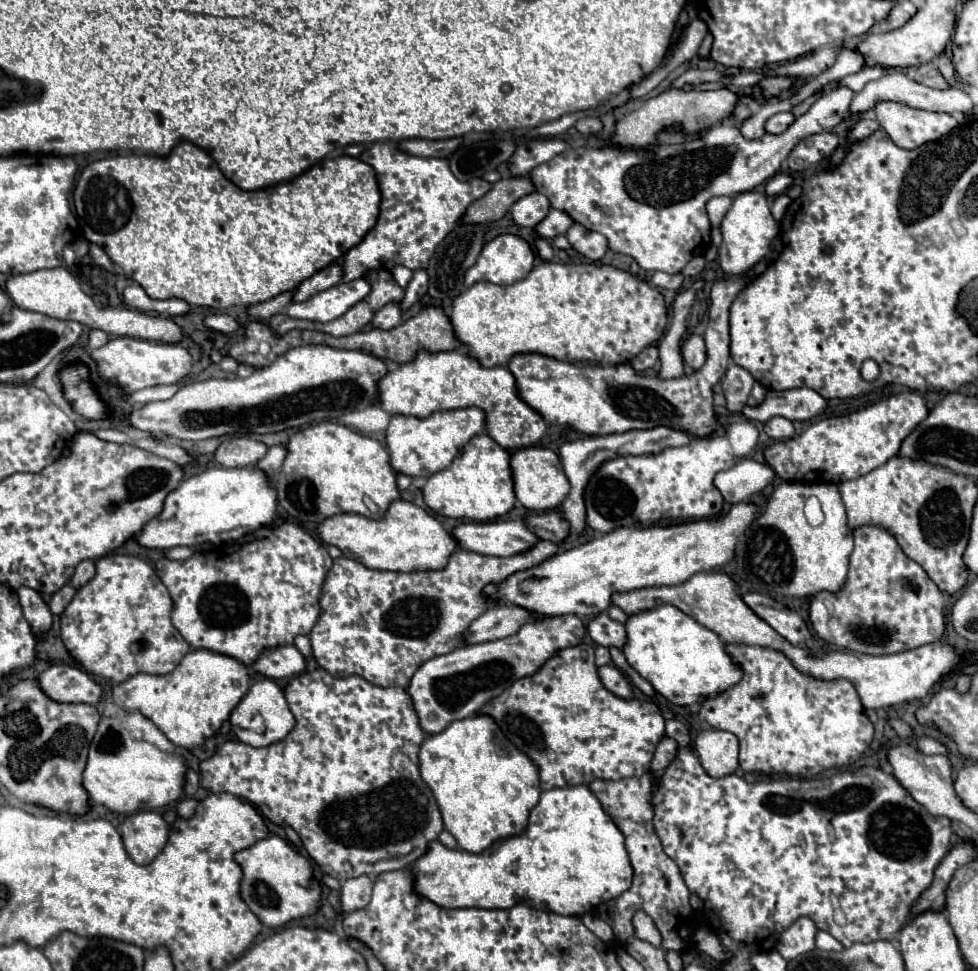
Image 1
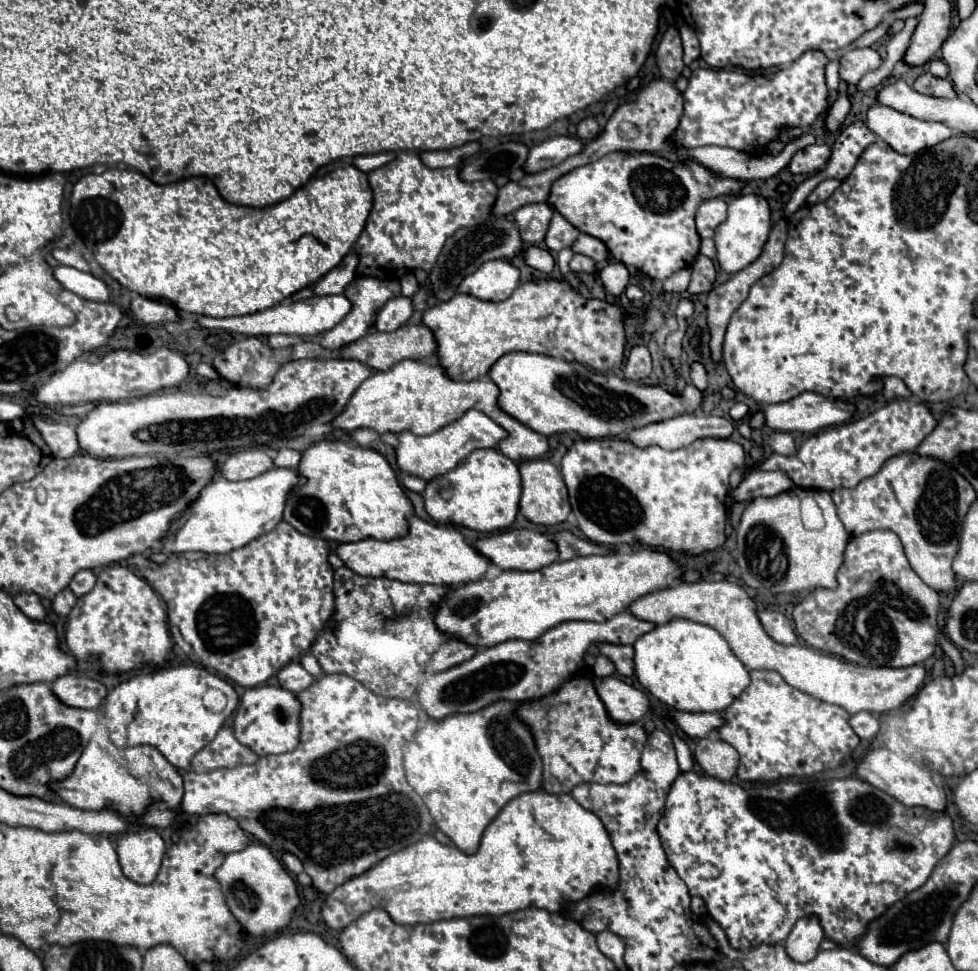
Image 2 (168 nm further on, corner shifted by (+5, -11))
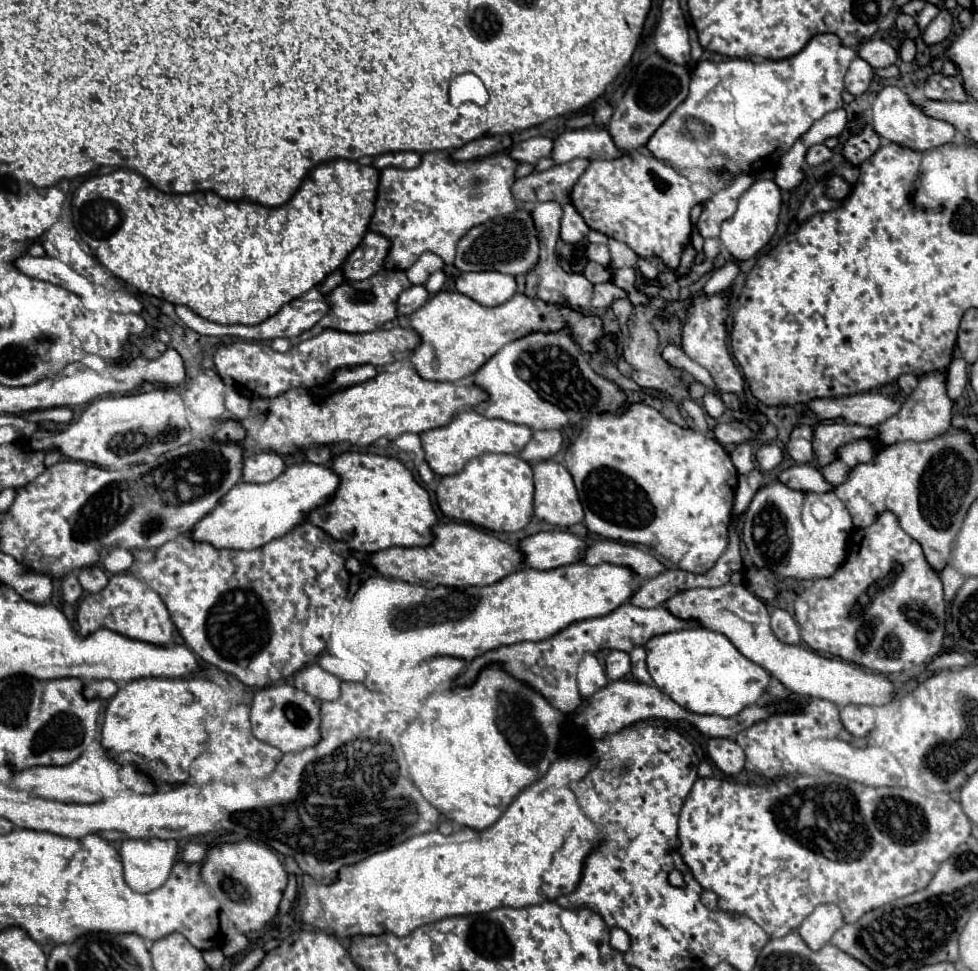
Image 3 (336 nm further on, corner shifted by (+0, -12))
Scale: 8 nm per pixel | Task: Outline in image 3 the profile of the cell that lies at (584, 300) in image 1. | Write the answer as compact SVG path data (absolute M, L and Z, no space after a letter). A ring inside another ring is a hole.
M440 291L414 311L408 321L420 337L418 347L408 353L418 375L428 381L450 383L474 375L500 347L532 331L558 331L562 327L570 327L582 351L594 351L596 339L602 335L602 319L584 317L572 309L556 307L540 299L532 301L522 293L516 293L498 307L484 307L458 291Z

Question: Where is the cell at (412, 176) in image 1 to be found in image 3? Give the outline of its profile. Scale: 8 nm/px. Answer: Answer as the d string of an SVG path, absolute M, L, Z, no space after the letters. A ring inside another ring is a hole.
M432 151L424 153L422 163L414 169L382 169L370 231L382 233L392 241L386 269L406 271L424 251L434 251L446 265L452 265L458 241L472 227L516 211L512 185L518 165L520 163L510 161L506 153L472 161L454 161L450 151Z

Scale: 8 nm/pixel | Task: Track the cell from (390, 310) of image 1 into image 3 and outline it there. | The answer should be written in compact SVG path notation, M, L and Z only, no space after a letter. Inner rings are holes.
M412 285L398 297L398 311L402 315L410 315L420 309L428 301L428 289L424 285Z

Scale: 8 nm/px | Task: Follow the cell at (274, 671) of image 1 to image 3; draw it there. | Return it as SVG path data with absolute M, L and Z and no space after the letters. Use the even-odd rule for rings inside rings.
M318 663L300 669L294 675L294 687L306 691L308 695L320 701L336 701L340 697L340 679L328 671L324 671Z

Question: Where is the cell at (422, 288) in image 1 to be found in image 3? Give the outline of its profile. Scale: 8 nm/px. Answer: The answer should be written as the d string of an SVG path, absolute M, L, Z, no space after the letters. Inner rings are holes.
M422 253L422 257L406 271L406 275L408 275L410 283L414 283L414 285L424 285L424 283L428 281L428 277L430 277L434 271L442 269L442 267L444 267L444 261L442 261L436 253Z

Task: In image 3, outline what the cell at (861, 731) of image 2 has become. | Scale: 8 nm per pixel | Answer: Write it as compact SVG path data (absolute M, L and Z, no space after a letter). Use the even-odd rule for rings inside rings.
M844 705L840 711L842 727L854 737L866 737L874 729L874 709L870 705Z

